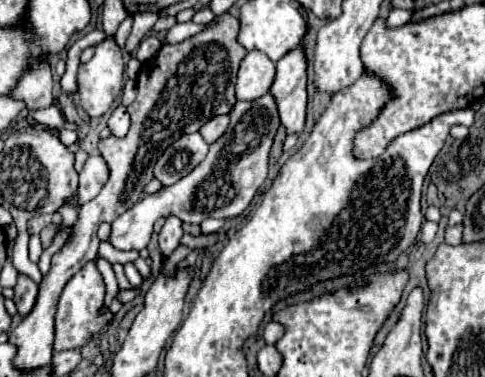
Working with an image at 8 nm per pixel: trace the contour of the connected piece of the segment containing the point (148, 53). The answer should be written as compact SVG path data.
M144 39L144 41L140 43L140 49L138 49L138 59L148 61L148 59L152 59L156 53L158 53L158 43L156 43L154 39Z

